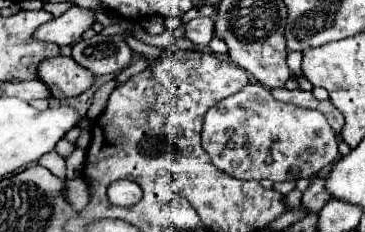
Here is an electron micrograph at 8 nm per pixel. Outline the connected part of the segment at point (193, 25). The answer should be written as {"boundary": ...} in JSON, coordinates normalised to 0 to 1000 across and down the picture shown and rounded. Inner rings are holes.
{"boundary":[[[529,78],[507,103],[507,155],[540,198],[567,198],[584,147],[584,78]]]}

